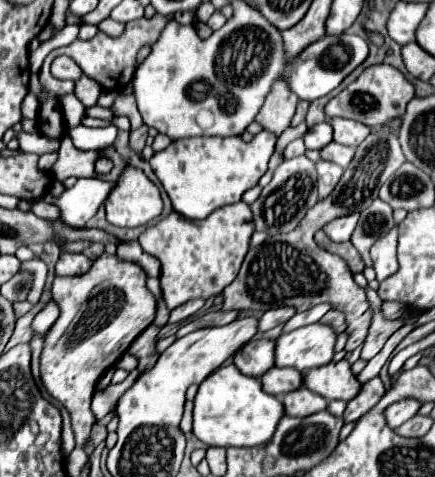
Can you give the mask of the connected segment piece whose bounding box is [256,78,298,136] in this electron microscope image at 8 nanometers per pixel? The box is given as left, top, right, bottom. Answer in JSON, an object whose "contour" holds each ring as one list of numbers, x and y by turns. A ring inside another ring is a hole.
{"contour":[[280,78,276,80,276,84,272,84,272,92,266,96,256,120,264,124,266,130,280,136,290,126,290,120,296,112,296,104,298,96,288,88,288,82]]}

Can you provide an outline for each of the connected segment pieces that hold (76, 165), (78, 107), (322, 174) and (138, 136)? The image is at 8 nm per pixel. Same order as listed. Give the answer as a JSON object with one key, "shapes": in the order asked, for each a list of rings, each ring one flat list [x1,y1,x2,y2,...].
{"shapes":[[[66,136,62,138,60,150,58,150,58,160,50,168,50,176,54,180,66,180,70,176,82,178,82,176,96,176,95,162,98,158,96,150,78,150,74,148,72,140]],[[64,94,60,98,60,110,64,116,64,122,68,128,74,128,80,124,80,120,84,118,84,106,80,100,76,100,76,96,72,94]],[[324,160,318,162,318,192,320,192,320,198,326,198,336,188,342,172,344,170,338,164,324,162]],[[142,124,138,130,130,132,130,146,134,152,142,152,142,148,146,146,146,138,148,138,148,126]]]}

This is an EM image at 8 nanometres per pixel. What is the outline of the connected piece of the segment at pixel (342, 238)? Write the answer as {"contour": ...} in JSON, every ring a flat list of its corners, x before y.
{"contour":[[358,212,342,216,342,218,336,218,336,220,332,220,330,224,324,226,324,232,334,242,348,242,352,232,354,232,354,228,356,228,356,224,358,224,358,218,360,218]]}

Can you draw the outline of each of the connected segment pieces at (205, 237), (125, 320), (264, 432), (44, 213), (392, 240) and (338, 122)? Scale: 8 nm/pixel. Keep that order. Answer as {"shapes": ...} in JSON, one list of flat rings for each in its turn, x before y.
{"shapes":[[[246,202,222,206,204,220,188,220,178,212,170,212,158,224,140,234,144,252,156,256,162,264,160,286,170,310,194,300,218,296,238,274,240,264,248,252,252,236,252,210]],[[104,252,94,260,86,274,74,278,56,276,54,280,54,302,62,312,76,310,76,314,60,340,52,340,50,334,46,336,40,356,40,374,50,396,68,408,76,434,76,446,80,448,86,444,90,428,96,422,90,410,90,402,98,378,110,366,114,366,114,362,126,352,132,340,154,322,156,298,146,288,146,278,146,272,138,264]],[[224,364,198,386,192,412,192,432,206,446,262,446,272,438,282,414,282,402,266,394,258,378,248,378,236,366]],[[38,200,38,202,34,202,34,208,32,208,32,212,34,212,38,218,42,218,42,220,48,220,48,222,54,222,54,220,58,220,56,216,60,214,60,210,56,210,56,206,52,206,52,204,46,204,44,200]],[[392,228,370,250,372,262,374,262,374,270,376,270,376,276,378,276,378,282,382,282,384,278,392,276,398,270,398,262,396,262,396,240,398,240,398,228]],[[332,118,330,124,334,128,334,142,352,146,352,148,356,148,370,132,368,126,356,122,356,120,348,120,348,118]]]}

